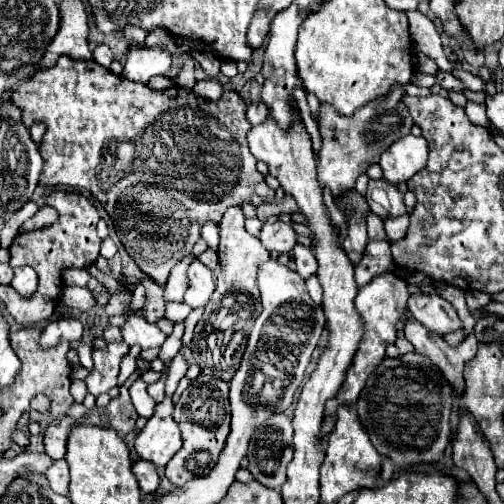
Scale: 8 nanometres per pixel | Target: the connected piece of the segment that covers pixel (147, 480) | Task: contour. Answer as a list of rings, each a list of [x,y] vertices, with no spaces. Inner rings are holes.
[[[139,460],[133,464],[133,472],[139,480],[139,486],[141,486],[141,492],[143,494],[155,494],[161,486],[161,478],[159,478],[159,472],[153,464],[145,462],[145,460]]]

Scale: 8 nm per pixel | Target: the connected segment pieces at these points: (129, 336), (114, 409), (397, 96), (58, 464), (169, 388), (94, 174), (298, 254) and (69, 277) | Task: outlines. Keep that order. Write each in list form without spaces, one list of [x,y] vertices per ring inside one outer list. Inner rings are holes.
[[[129,314],[125,324],[121,326],[121,334],[123,334],[123,340],[133,346],[133,344],[139,344],[143,350],[147,348],[159,348],[163,346],[165,342],[165,334],[151,322],[147,322],[145,318],[137,316],[137,314]]]
[[[133,374],[121,386],[121,396],[111,400],[105,408],[87,410],[83,404],[71,404],[67,414],[79,424],[89,422],[89,424],[95,424],[95,426],[111,426],[111,428],[115,428],[115,432],[121,438],[127,436],[135,428],[135,420],[137,420],[137,412],[131,404],[131,398],[129,398],[129,386],[131,386],[131,380],[135,380],[135,378],[137,378],[137,374]]]
[[[403,86],[389,90],[377,102],[369,102],[355,110],[353,116],[341,116],[331,106],[319,106],[319,132],[323,138],[319,160],[317,160],[317,180],[321,190],[329,190],[333,198],[341,198],[343,194],[355,188],[355,180],[359,174],[365,174],[367,168],[379,162],[379,156],[385,148],[389,148],[395,140],[409,134],[409,110],[401,102]]]
[[[55,460],[45,476],[57,494],[69,494],[69,466],[65,460]]]
[[[177,354],[175,358],[171,358],[169,366],[167,366],[167,380],[165,380],[165,394],[171,398],[173,392],[177,390],[179,380],[185,376],[187,372],[187,360],[183,358],[183,354]]]
[[[61,56],[53,68],[41,70],[33,78],[25,80],[23,86],[13,92],[13,100],[23,110],[25,126],[31,126],[35,120],[47,122],[47,132],[39,148],[43,156],[39,184],[85,188],[105,208],[127,254],[143,272],[171,270],[181,258],[189,256],[199,238],[201,226],[207,220],[219,222],[227,208],[241,206],[245,200],[251,200],[253,194],[261,198],[275,196],[267,186],[265,176],[257,172],[257,160],[249,154],[245,136],[251,124],[245,118],[245,100],[235,90],[223,92],[217,102],[205,102],[181,86],[151,90],[145,84],[115,76],[95,60],[73,60]],[[143,140],[151,142],[149,168],[145,168],[145,158],[149,156],[141,152],[143,144],[139,144]],[[125,142],[131,142],[129,162],[119,158],[119,144]]]
[[[297,242],[295,248],[293,248],[293,260],[297,264],[297,274],[301,274],[305,280],[309,276],[315,276],[315,272],[317,272],[317,260],[315,260],[311,248],[307,248],[307,246],[303,246],[303,244]]]
[[[69,268],[69,270],[65,270],[65,274],[61,274],[61,278],[65,278],[65,284],[71,284],[71,286],[87,286],[89,272],[87,270]]]

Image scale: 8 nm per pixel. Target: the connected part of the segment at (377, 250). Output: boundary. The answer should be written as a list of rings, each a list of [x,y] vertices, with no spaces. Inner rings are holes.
[[[369,240],[365,246],[365,254],[354,268],[358,288],[369,283],[377,274],[395,270],[389,242],[373,242]]]

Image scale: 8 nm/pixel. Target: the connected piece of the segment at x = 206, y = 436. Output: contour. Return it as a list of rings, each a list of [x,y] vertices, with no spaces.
[[[205,374],[195,378],[189,384],[189,388],[181,394],[177,406],[173,408],[173,420],[181,428],[183,448],[165,466],[165,476],[173,486],[183,486],[191,478],[205,476],[217,464],[217,458],[229,436],[231,410],[229,410],[227,394],[229,394],[227,382],[215,376],[205,376]]]

